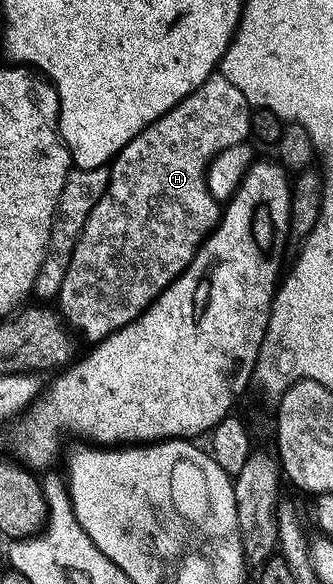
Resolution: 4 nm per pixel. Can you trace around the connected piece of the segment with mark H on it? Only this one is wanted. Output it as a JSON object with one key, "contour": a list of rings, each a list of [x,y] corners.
{"contour":[[[212,74],[202,86],[190,92],[177,106],[173,106],[173,110],[169,110],[164,116],[154,120],[144,132],[133,137],[117,153],[109,165],[107,189],[101,194],[97,206],[93,206],[93,210],[85,222],[85,230],[81,230],[81,238],[77,238],[73,258],[69,258],[69,270],[65,270],[63,281],[57,285],[57,292],[59,292],[58,311],[64,321],[80,337],[83,335],[85,339],[91,340],[90,342],[98,342],[105,339],[109,334],[116,332],[118,328],[123,328],[129,322],[133,322],[154,302],[157,296],[160,296],[186,270],[189,262],[193,262],[197,250],[203,245],[207,235],[215,229],[221,215],[220,201],[216,200],[214,194],[207,188],[207,169],[210,168],[212,160],[221,155],[226,148],[244,143],[251,136],[252,111],[252,105],[249,103],[245,92],[237,90],[237,86],[233,86],[233,82],[227,79],[226,75]]]}

